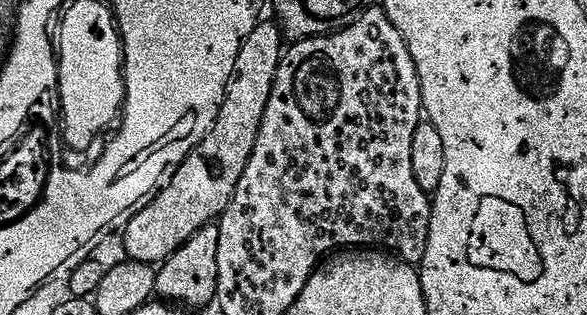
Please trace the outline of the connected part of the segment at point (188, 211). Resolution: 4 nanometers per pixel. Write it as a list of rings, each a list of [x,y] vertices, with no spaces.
[[[259,23],[252,35],[244,39],[216,123],[188,159],[184,159],[176,175],[172,175],[172,183],[168,183],[168,187],[126,225],[125,256],[129,260],[157,266],[184,247],[192,235],[217,222],[226,212],[244,175],[244,167],[248,167],[248,159],[252,159],[283,56],[284,34],[277,24]]]

